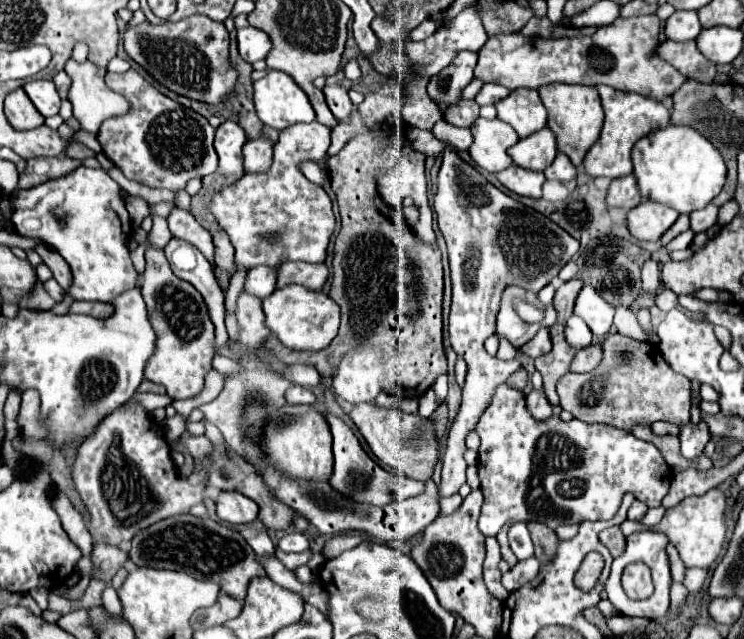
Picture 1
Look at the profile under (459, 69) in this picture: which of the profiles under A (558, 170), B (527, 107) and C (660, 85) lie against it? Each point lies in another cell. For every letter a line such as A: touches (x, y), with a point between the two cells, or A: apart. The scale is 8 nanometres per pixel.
A: apart
B: apart
C: touches (472, 79)

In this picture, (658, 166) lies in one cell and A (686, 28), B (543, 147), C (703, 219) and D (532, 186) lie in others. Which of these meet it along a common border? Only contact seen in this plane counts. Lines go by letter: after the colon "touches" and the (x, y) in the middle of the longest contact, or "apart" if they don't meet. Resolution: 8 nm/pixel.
A: apart
B: apart
C: touches (700, 209)
D: apart

